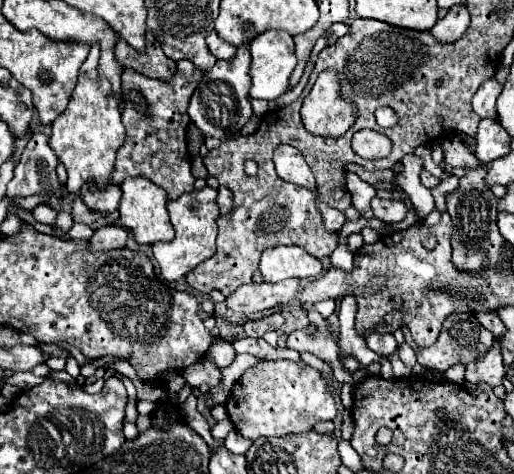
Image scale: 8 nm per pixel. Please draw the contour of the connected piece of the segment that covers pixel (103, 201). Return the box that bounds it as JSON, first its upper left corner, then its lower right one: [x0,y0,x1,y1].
[82,184,122,214]

